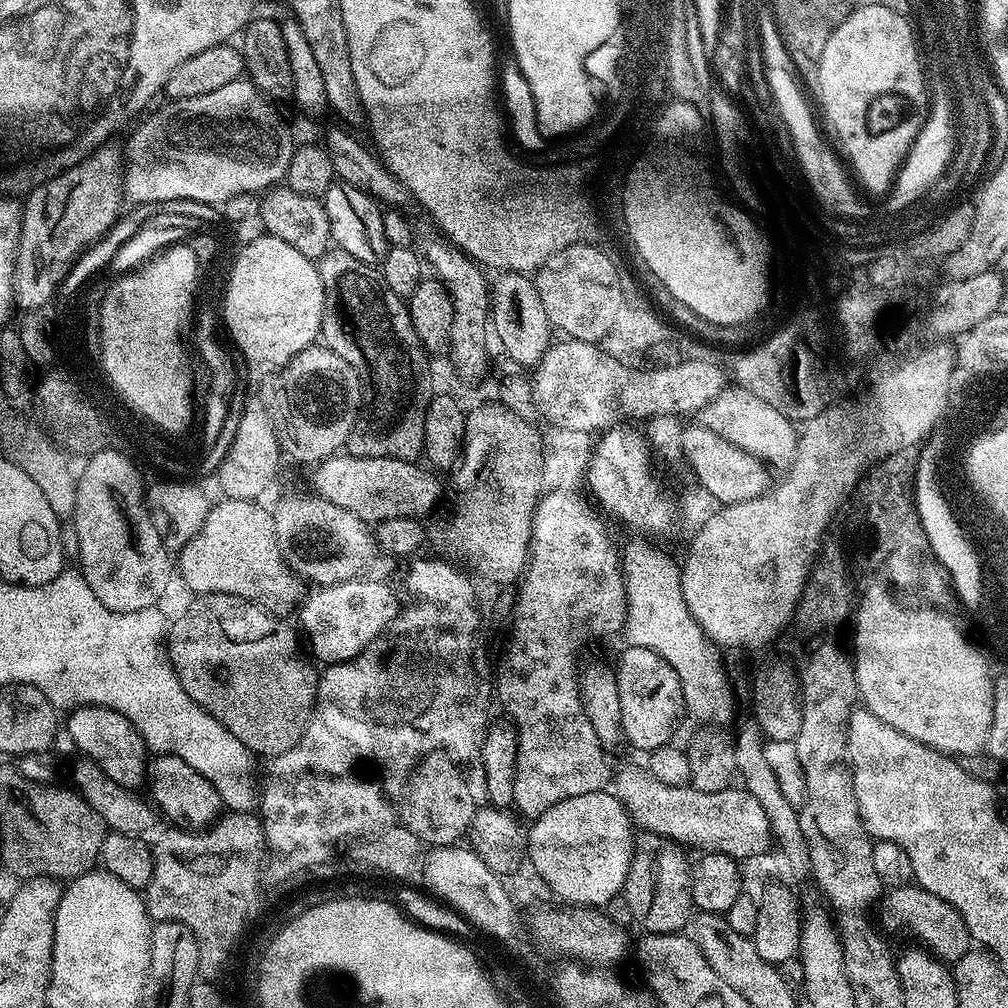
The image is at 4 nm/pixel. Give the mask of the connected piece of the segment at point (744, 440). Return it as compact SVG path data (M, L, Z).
M729 387L722 390L713 400L698 412L699 427L714 430L718 438L726 438L726 442L734 442L742 450L754 454L770 466L787 465L796 453L798 432L793 421L786 419L770 402L762 402L758 394L749 389Z

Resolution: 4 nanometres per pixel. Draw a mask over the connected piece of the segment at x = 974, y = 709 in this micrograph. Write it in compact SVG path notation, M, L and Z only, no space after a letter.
M875 587L870 589L861 600L859 597L858 603L854 608L854 624L856 620L856 652L854 648L854 663L856 665L856 681L858 682L858 690L860 691L860 700L863 707L867 711L873 712L878 718L882 718L882 722L894 726L894 730L898 730L902 734L906 734L910 738L914 738L918 742L922 742L926 746L930 746L934 750L943 752L953 758L974 756L983 753L988 742L988 735L992 729L992 686L994 680L985 672L979 647L973 641L971 644L963 636L964 632L960 626L952 628L952 624L948 624L948 620L941 619L941 613L936 616L932 615L932 613L919 614L900 611L895 606L897 597L887 587Z

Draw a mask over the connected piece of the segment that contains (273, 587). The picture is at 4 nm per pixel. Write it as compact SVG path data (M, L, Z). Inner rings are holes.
M224 498L221 501L221 504L213 503L211 505L202 530L178 553L180 576L184 579L185 586L192 591L192 594L205 592L234 594L238 598L249 600L252 604L256 604L277 618L288 618L291 612L293 615L302 600L300 598L302 581L280 556L280 547L276 541L276 527L271 511L267 507L264 509L263 503L254 500Z

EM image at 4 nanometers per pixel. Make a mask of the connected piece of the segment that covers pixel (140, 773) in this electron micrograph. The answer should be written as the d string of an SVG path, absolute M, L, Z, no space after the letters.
M94 707L80 708L71 713L68 720L68 732L72 740L81 748L87 759L93 760L95 764L116 785L125 790L133 790L140 783L145 783L146 773L150 768L150 749L144 743L141 733L124 717L117 716L108 709L97 709Z

